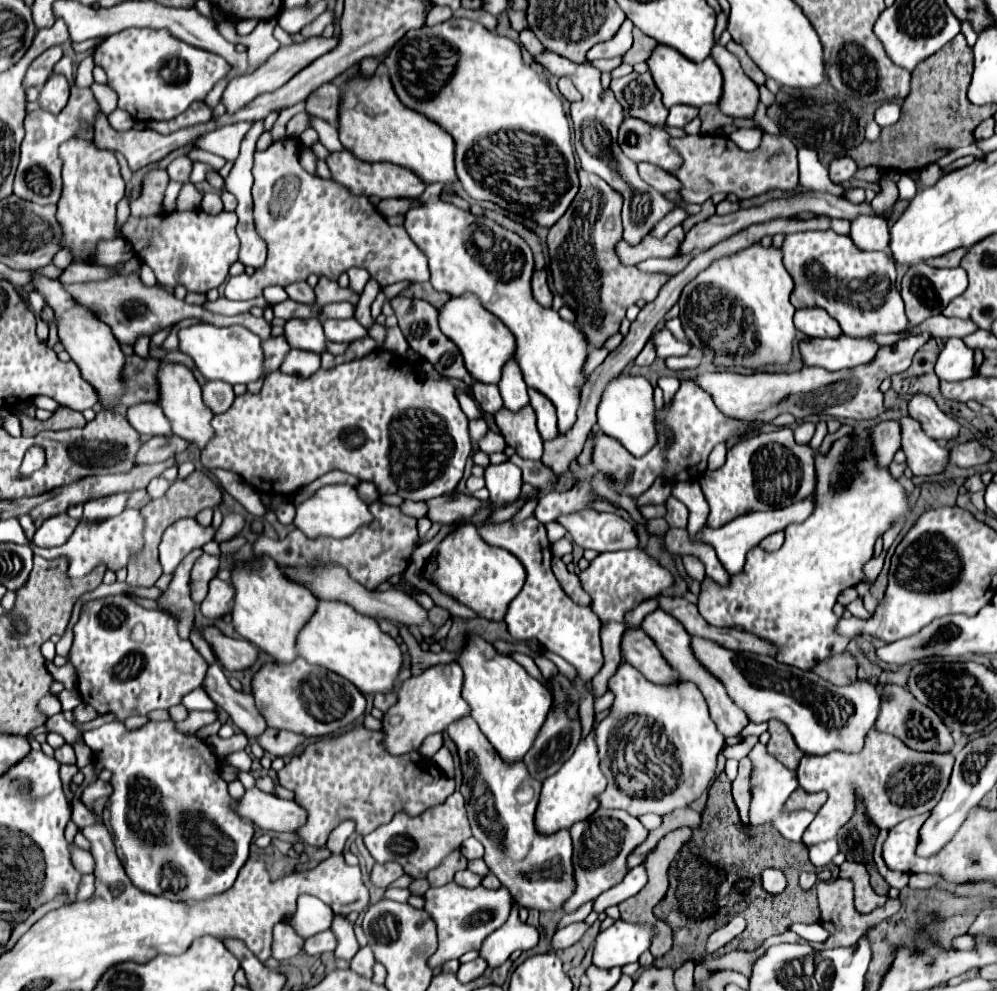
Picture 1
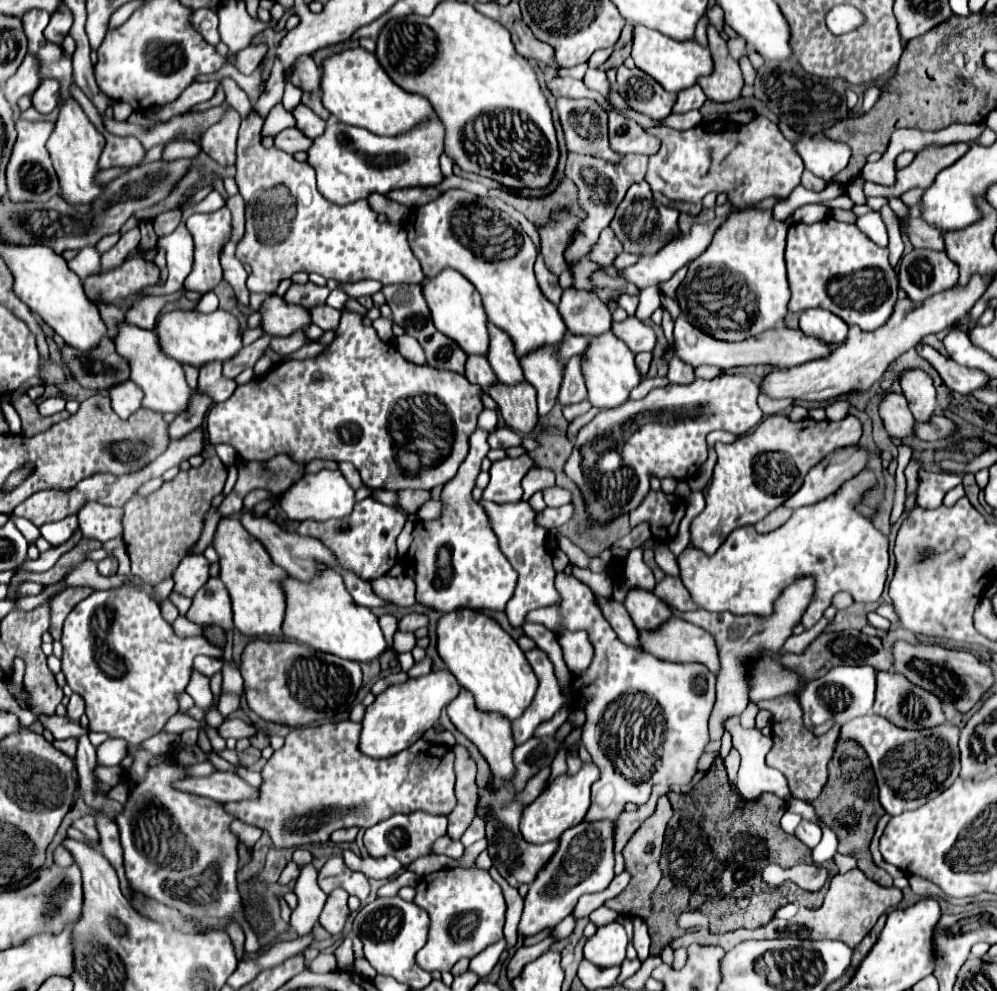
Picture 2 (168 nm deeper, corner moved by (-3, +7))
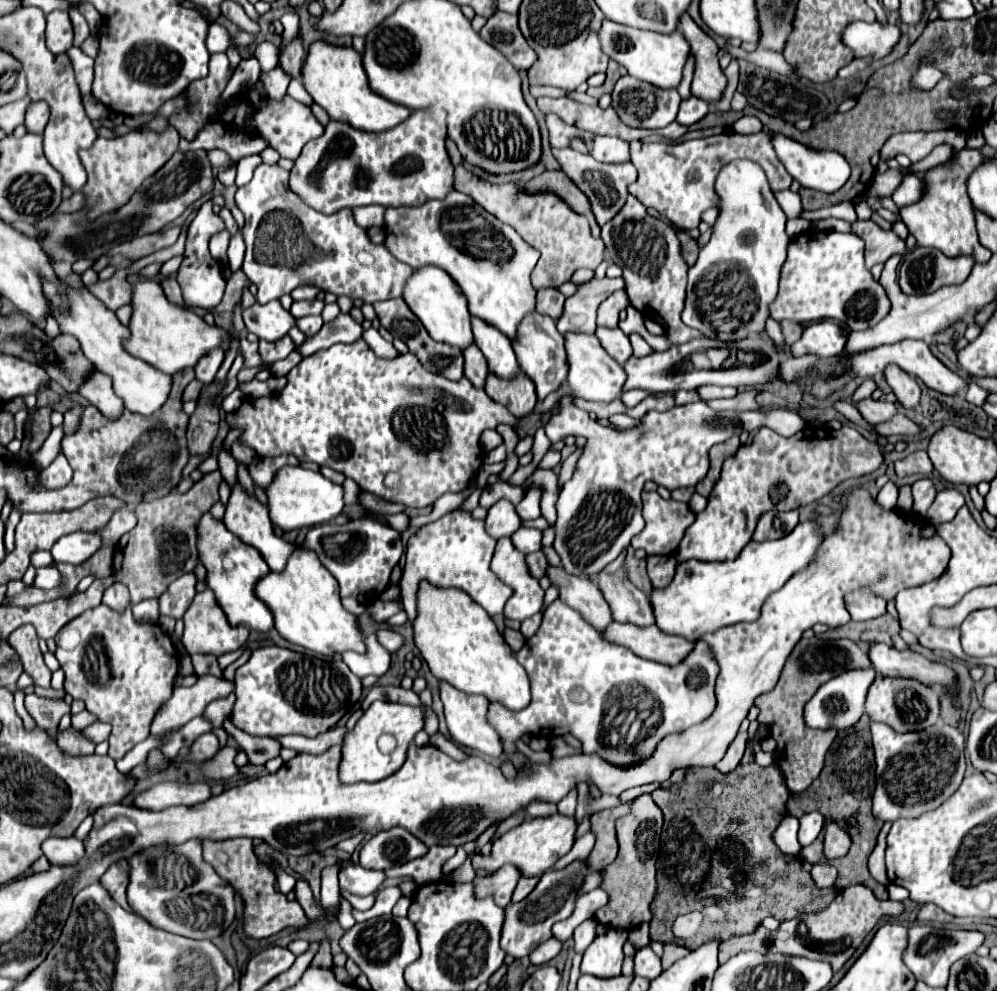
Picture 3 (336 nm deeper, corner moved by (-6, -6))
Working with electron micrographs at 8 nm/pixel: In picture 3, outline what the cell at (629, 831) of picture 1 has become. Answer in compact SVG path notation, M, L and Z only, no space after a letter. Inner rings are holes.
M578 859L566 865L564 869L550 869L540 877L538 885L524 901L516 905L510 903L506 907L506 921L502 929L502 949L512 957L522 959L522 957L528 957L540 943L548 941L552 937L552 925L572 915L576 907L578 891L584 885L584 875L588 871L590 869L586 859Z

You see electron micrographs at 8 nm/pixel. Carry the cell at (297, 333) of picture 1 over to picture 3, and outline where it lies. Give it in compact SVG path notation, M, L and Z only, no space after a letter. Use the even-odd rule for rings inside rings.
M270 301L264 307L254 303L242 311L242 317L246 329L264 341L278 341L296 327L296 319L280 305L280 301Z

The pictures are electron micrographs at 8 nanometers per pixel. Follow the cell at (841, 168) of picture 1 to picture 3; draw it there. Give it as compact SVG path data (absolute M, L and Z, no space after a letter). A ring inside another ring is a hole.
M774 135L772 137L774 149L778 153L778 159L782 161L782 165L786 167L786 171L802 185L808 189L816 189L822 193L834 193L838 191L850 177L850 165L846 163L846 159L842 159L842 155L838 153L818 153L802 143L796 143L794 139L788 139L784 135Z

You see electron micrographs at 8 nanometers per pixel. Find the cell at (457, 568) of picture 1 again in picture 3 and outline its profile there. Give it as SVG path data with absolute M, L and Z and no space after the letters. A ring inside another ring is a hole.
M458 507L456 511L446 513L434 523L420 527L410 539L406 547L406 565L400 581L402 589L402 603L404 611L408 613L410 621L416 619L416 595L420 583L426 579L436 587L456 587L468 593L478 605L482 605L490 615L500 615L504 611L506 601L510 599L512 591L506 587L492 571L490 559L494 555L496 539L486 533L484 521L474 519L470 511Z

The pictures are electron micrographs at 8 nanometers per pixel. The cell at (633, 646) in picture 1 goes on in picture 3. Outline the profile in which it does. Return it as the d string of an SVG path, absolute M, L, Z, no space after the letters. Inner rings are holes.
M548 567L548 577L552 585L560 589L560 599L576 611L582 611L582 617L600 633L614 621L610 615L610 605L606 603L600 587L586 579L566 573L562 567Z

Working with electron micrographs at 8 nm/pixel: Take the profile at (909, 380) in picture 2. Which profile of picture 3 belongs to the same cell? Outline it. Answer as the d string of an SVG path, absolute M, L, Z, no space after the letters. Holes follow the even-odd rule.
M888 367L886 369L886 381L888 385L892 387L898 403L904 407L904 409L916 409L920 405L920 385L916 383L914 377L910 377L908 373L900 371L898 367Z

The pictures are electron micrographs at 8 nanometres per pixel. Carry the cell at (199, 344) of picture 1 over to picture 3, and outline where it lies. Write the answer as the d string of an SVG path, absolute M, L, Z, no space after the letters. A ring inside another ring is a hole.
M138 281L134 285L132 305L134 305L134 313L132 313L132 321L130 321L132 337L124 345L134 357L150 363L152 367L156 367L162 373L174 375L186 367L196 367L198 361L202 359L202 355L206 355L206 351L228 343L226 329L222 329L218 325L210 327L194 311L172 305L166 299L160 283L156 283L156 281Z

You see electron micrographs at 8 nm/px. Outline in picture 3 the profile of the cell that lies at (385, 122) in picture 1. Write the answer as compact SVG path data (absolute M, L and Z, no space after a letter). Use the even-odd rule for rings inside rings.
M322 41L312 43L302 69L302 83L306 91L312 95L314 103L322 105L330 119L348 123L360 131L368 133L390 131L392 127L396 127L398 123L406 121L406 117L412 115L412 109L392 103L370 89L362 65L362 55L350 47L332 47Z

